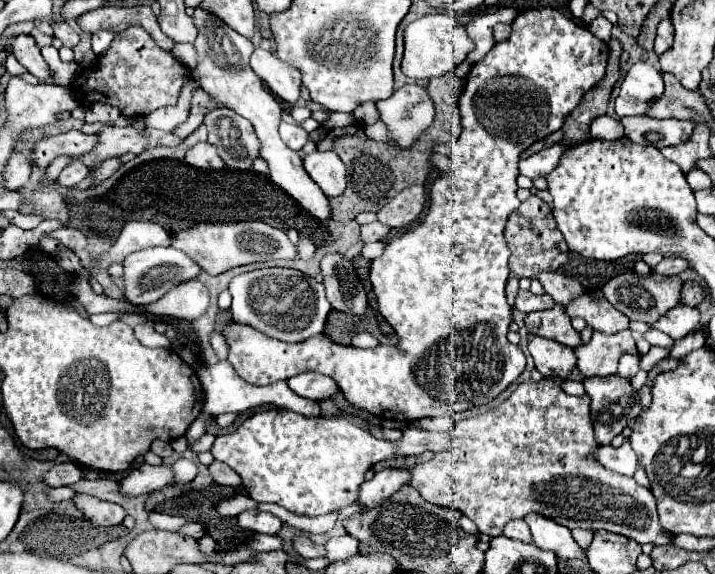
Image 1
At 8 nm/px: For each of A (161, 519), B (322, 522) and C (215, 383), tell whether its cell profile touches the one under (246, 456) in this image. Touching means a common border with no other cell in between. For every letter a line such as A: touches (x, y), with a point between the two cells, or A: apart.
A: apart
B: touches (297, 513)
C: touches (295, 412)

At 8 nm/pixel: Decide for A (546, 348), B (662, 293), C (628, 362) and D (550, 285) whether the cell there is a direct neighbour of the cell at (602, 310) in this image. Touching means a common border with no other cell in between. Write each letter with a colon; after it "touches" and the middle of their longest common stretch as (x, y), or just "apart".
A: apart
B: touches (616, 308)
C: apart
D: touches (575, 297)

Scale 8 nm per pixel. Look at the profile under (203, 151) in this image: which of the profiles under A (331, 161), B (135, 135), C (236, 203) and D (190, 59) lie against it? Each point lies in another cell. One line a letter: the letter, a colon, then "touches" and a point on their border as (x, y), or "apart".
A: apart
B: apart
C: touches (202, 169)
D: apart

